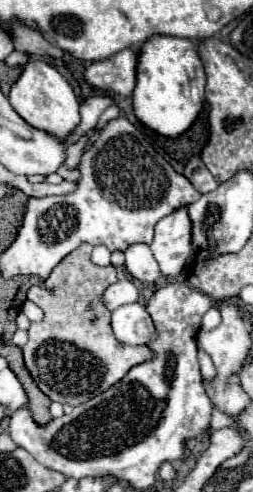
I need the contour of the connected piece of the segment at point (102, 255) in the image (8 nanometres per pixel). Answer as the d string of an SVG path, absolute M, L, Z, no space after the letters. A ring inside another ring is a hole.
M97 245L97 247L93 249L93 253L91 253L91 261L93 261L95 265L109 265L109 257L111 257L111 251L105 249L103 245Z

